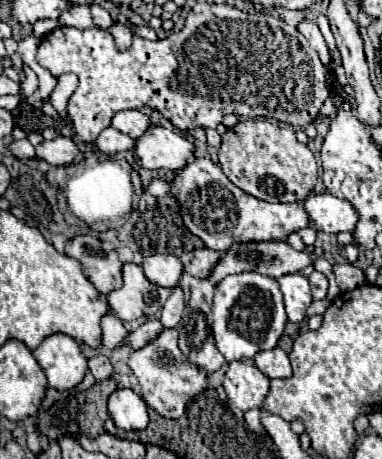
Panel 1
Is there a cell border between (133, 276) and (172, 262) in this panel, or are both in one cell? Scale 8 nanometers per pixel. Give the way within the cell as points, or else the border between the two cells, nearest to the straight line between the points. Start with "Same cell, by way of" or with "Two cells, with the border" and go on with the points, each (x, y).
Two cells, with the border (142, 266), (145, 276), (151, 282), (153, 282), (153, 284), (156, 284), (157, 286), (162, 286), (163, 288), (171, 289)

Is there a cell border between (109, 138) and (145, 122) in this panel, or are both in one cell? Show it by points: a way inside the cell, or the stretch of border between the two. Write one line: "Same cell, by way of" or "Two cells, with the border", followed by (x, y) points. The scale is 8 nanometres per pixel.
Two cells, with the border (111, 125), (113, 126), (113, 128), (116, 128), (117, 130), (120, 130), (121, 132), (128, 134), (129, 136), (131, 136), (131, 138), (136, 139)

